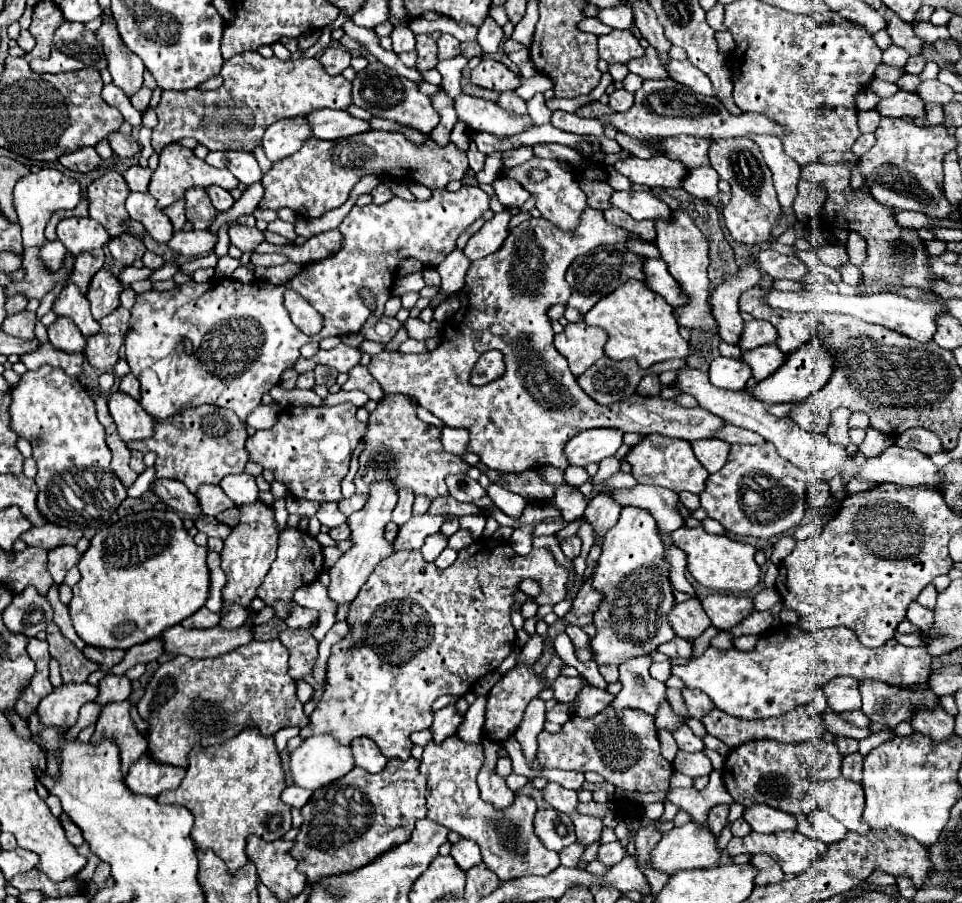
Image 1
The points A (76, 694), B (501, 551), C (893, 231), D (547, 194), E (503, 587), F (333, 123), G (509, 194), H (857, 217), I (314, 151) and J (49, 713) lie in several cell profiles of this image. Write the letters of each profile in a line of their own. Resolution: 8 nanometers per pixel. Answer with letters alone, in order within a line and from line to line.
A J
B E
C H
D
F
G
I

